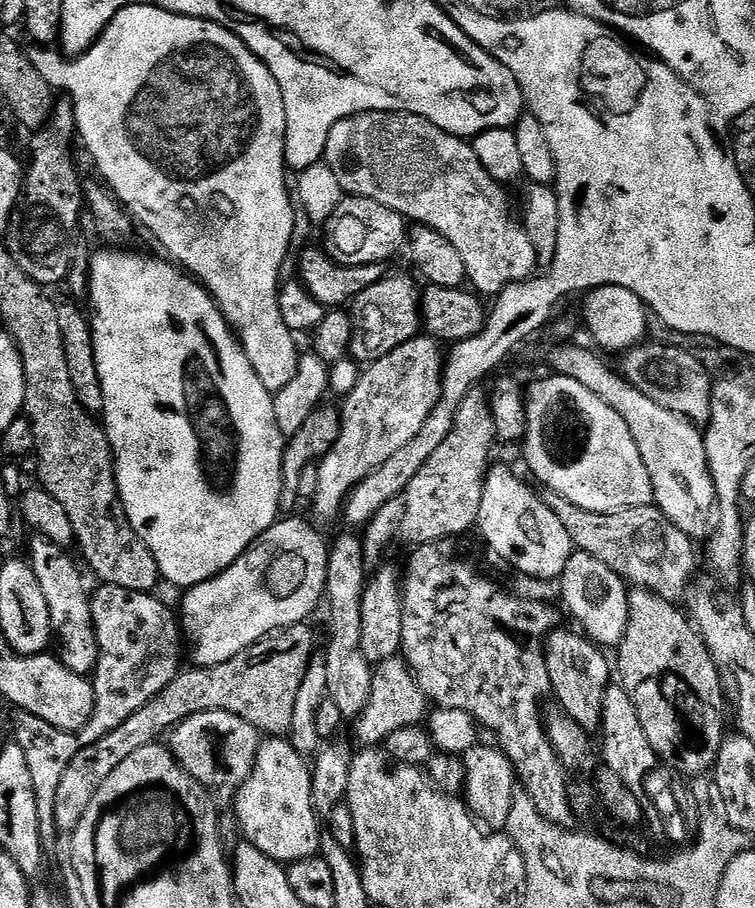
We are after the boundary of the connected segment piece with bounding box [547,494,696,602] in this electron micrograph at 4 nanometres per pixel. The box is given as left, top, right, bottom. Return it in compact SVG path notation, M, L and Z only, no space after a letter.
M555 494L549 495L547 502L558 516L558 522L566 526L573 549L598 558L598 562L610 566L610 570L629 585L645 588L673 602L683 601L688 596L692 575L696 572L693 537L682 534L682 530L670 523L655 503L613 512L591 512Z

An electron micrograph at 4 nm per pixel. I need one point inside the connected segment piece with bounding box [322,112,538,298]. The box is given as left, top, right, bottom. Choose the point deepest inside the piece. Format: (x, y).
(424, 173)

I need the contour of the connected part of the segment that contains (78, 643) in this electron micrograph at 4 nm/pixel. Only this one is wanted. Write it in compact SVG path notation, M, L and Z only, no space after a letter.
M33 535L28 544L26 559L32 565L34 578L46 597L46 610L50 610L50 626L54 637L54 652L60 661L74 674L88 676L92 674L99 658L99 646L92 625L90 588L84 585L84 576L80 573L81 565L68 557L68 548L59 548L50 538Z

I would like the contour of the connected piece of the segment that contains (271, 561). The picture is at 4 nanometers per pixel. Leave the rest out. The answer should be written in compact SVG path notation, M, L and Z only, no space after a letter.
M296 518L277 519L276 523L270 526L270 530L263 532L227 570L185 591L184 603L180 605L178 612L182 617L182 636L186 641L187 651L189 653L192 651L191 663L195 665L195 667L209 668L210 666L218 666L222 662L230 662L230 658L242 654L242 650L246 650L252 644L257 644L257 642L263 640L265 636L273 635L279 632L281 628L289 628L295 624L305 623L305 621L309 619L307 616L310 615L319 604L321 607L322 601L324 600L324 587L326 586L326 566L328 565L329 545L326 543L326 540L324 544L323 538L316 533L315 526L317 527L317 525L315 523L312 523L312 525L307 524L304 520L292 519Z

